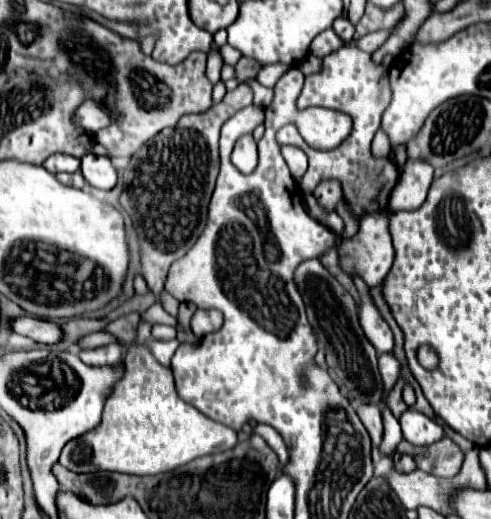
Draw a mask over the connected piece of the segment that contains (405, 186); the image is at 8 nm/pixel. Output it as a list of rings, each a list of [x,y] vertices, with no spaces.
[[[407,161],[389,197],[389,207],[393,211],[417,209],[425,201],[431,181],[433,181],[433,167],[429,167],[429,163],[409,163]]]

